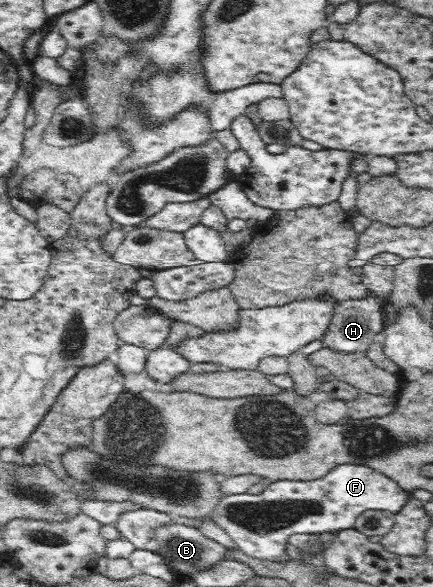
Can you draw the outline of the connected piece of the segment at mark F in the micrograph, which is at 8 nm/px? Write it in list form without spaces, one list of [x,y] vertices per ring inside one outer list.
[[[355,463],[341,464],[320,479],[273,480],[261,494],[223,495],[210,516],[233,539],[238,552],[253,559],[281,561],[287,556],[285,545],[292,534],[350,529],[363,512],[397,514],[409,498],[409,492],[382,472]]]

